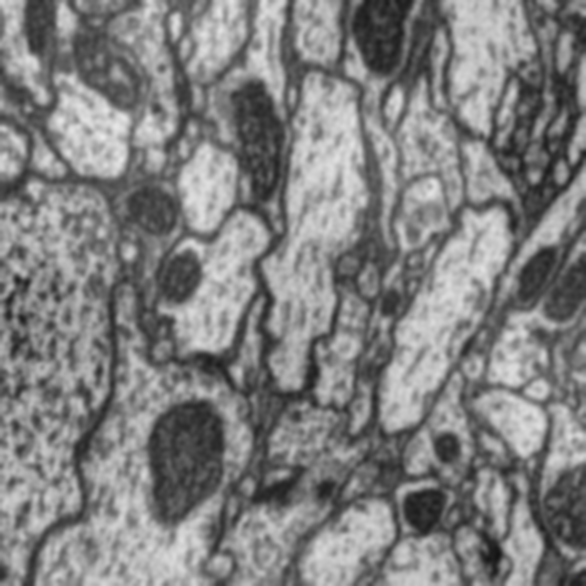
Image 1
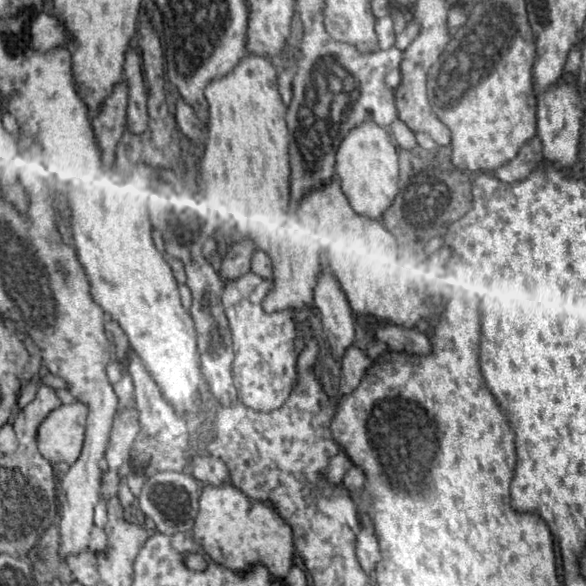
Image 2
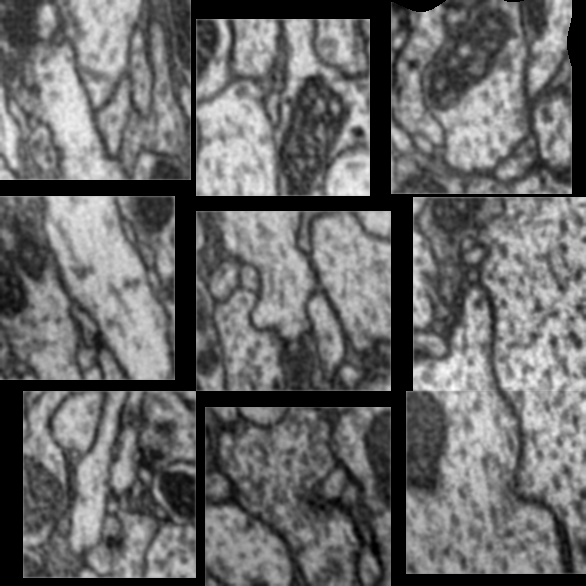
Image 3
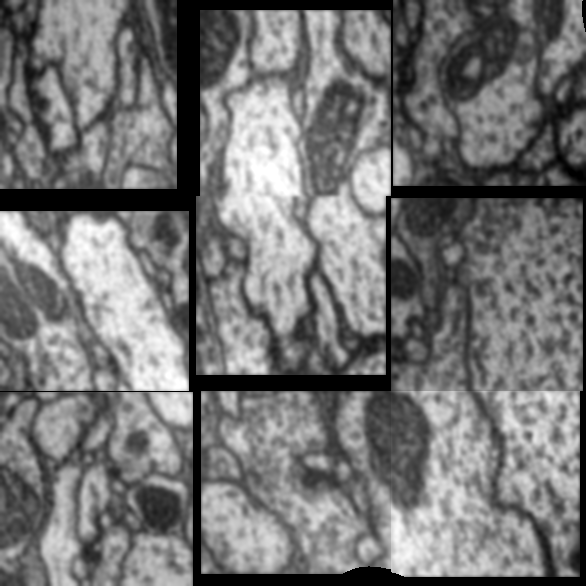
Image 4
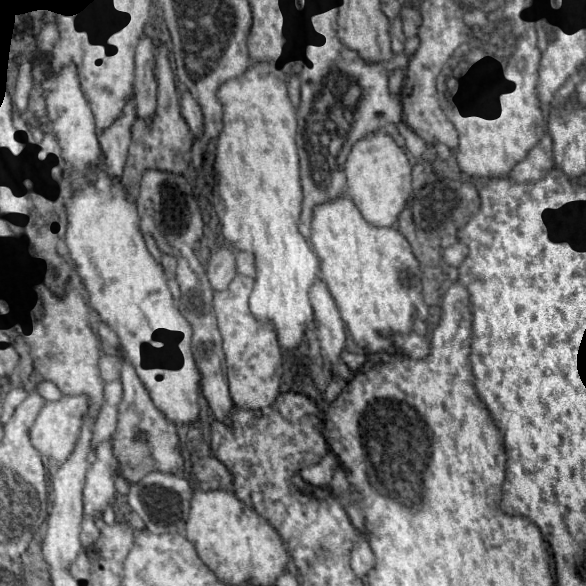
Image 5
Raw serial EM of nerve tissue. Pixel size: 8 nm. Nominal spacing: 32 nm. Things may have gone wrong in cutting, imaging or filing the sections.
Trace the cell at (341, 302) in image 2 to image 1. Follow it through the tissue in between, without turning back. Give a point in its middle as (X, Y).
(242, 371)

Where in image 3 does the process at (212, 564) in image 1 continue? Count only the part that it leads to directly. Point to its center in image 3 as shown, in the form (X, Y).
(370, 570)

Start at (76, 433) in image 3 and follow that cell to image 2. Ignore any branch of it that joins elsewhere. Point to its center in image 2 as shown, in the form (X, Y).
(62, 434)

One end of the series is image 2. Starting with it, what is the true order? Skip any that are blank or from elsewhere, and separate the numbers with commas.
2, 3, 5, 4, 1

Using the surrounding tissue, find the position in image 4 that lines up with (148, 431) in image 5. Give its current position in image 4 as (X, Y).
(146, 431)

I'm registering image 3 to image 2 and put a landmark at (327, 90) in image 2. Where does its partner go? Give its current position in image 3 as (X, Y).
(316, 110)

